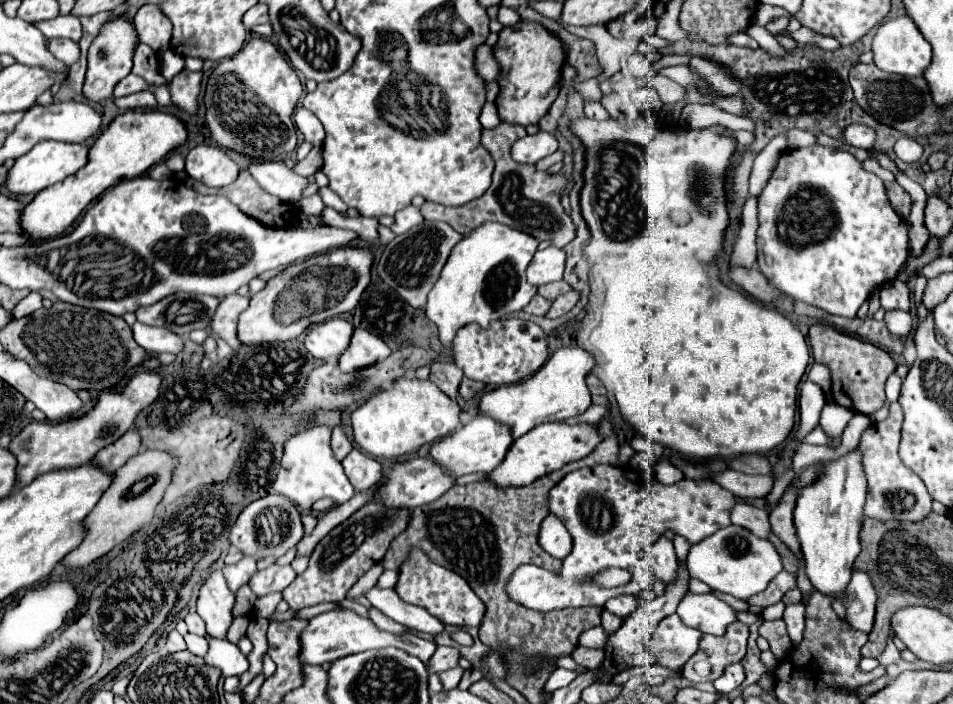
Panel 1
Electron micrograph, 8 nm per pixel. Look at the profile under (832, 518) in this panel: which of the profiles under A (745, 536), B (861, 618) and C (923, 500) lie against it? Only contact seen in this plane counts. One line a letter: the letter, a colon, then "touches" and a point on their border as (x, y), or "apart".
A: apart
B: touches (847, 585)
C: touches (865, 480)

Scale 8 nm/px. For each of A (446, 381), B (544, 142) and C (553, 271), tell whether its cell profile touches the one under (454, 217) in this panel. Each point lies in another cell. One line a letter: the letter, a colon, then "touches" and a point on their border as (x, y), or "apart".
A: apart
B: touches (515, 159)
C: touches (557, 247)

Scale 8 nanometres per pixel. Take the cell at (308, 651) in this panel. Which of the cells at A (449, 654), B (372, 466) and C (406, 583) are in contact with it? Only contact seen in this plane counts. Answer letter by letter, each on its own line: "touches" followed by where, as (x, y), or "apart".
A: touches (431, 655)
B: apart
C: apart

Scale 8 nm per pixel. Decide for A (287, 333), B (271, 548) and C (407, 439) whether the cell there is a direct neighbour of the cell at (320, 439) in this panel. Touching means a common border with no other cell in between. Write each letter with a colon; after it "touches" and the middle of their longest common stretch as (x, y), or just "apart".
A: apart
B: touches (288, 499)
C: apart

